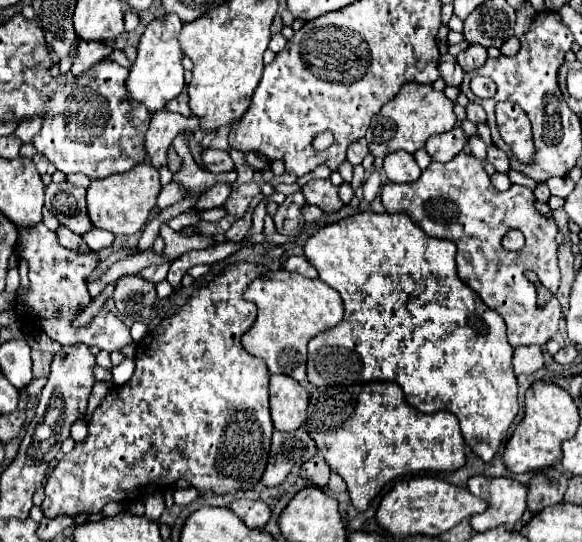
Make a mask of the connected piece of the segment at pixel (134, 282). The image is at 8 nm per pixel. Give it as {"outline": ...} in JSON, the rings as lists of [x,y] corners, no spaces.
{"outline":[[[139,274],[121,276],[117,280],[113,300],[115,300],[119,316],[123,316],[123,318],[137,316],[145,306],[155,304],[155,300],[157,300],[155,284],[141,278]]]}

